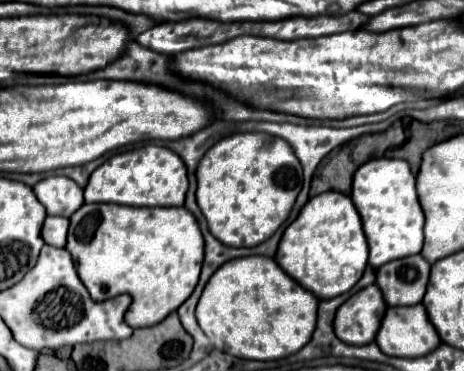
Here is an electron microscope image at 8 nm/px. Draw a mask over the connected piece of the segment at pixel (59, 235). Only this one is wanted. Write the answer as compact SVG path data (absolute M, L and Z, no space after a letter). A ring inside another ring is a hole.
M46 216L44 226L42 226L42 238L46 244L64 248L66 244L66 232L68 232L68 218L62 216Z

